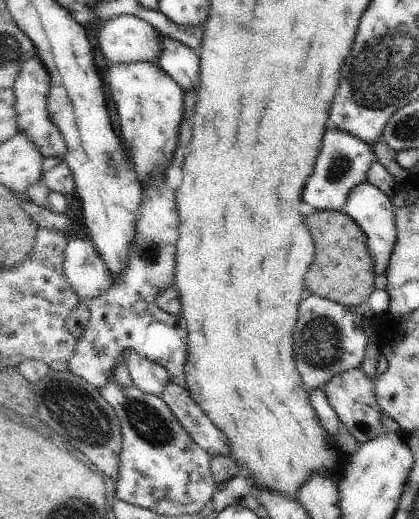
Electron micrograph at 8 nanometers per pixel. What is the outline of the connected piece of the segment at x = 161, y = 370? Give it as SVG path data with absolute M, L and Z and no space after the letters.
M132 352L127 361L134 384L142 391L163 396L166 388L173 382L172 371L161 363Z

